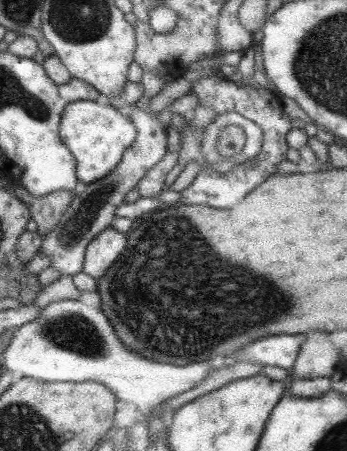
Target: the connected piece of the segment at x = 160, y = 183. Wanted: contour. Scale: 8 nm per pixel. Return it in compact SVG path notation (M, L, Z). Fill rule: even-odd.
M172 126L166 128L167 140L166 150L163 158L147 169L143 178L137 182L138 195L140 197L155 197L166 184L164 182L167 174L177 163L178 151L180 149L179 132Z

